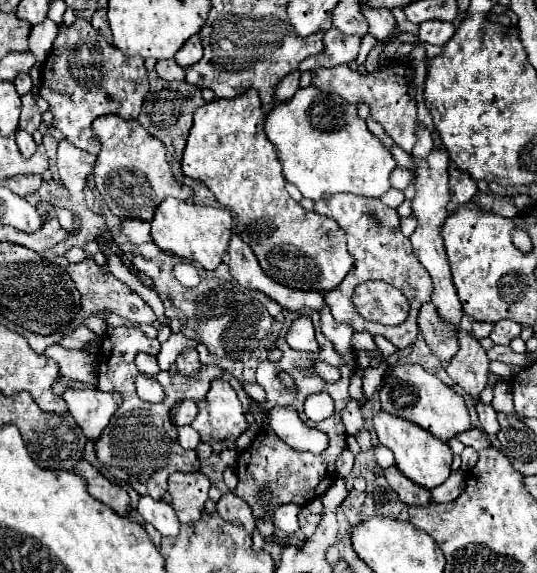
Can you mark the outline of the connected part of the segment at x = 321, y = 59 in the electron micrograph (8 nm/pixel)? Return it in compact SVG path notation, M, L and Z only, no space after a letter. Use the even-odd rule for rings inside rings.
M332 27L324 35L324 51L302 61L302 65L298 69L302 73L302 71L318 69L318 67L348 65L358 57L358 49L360 49L360 37L346 37L342 31Z

